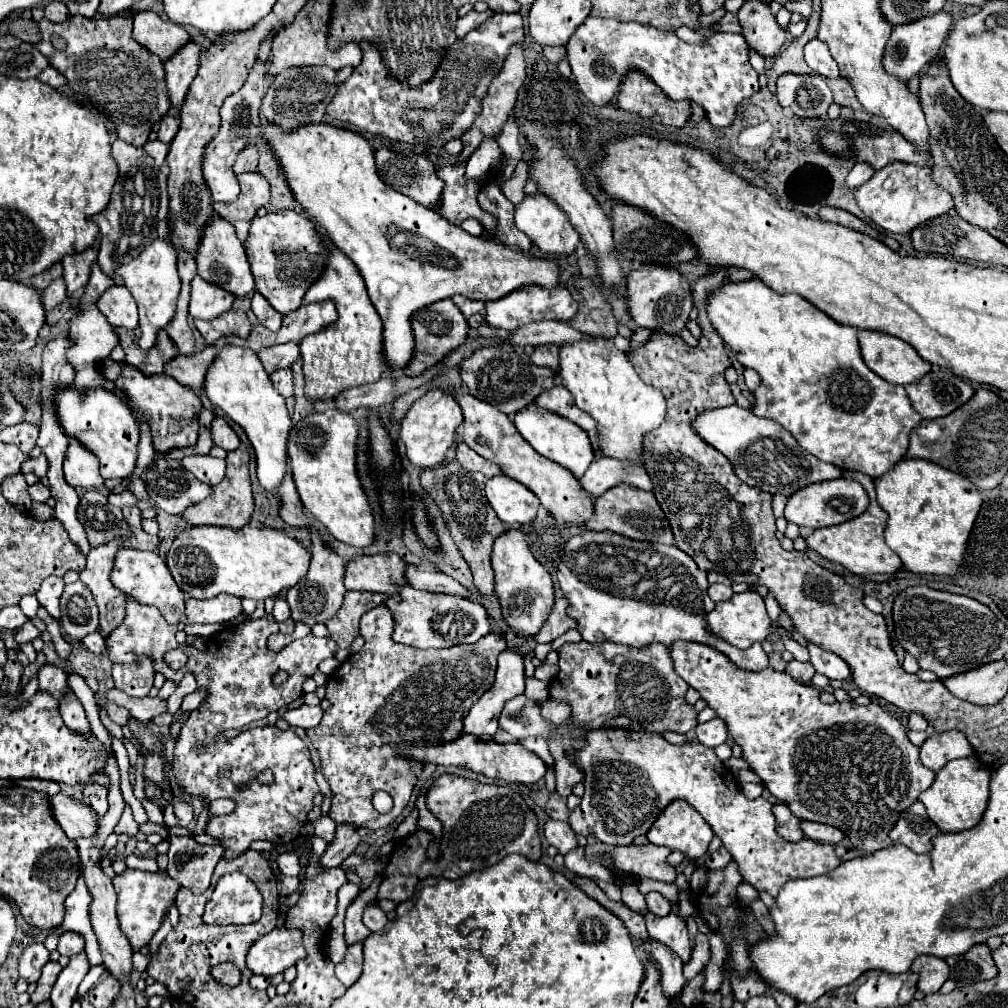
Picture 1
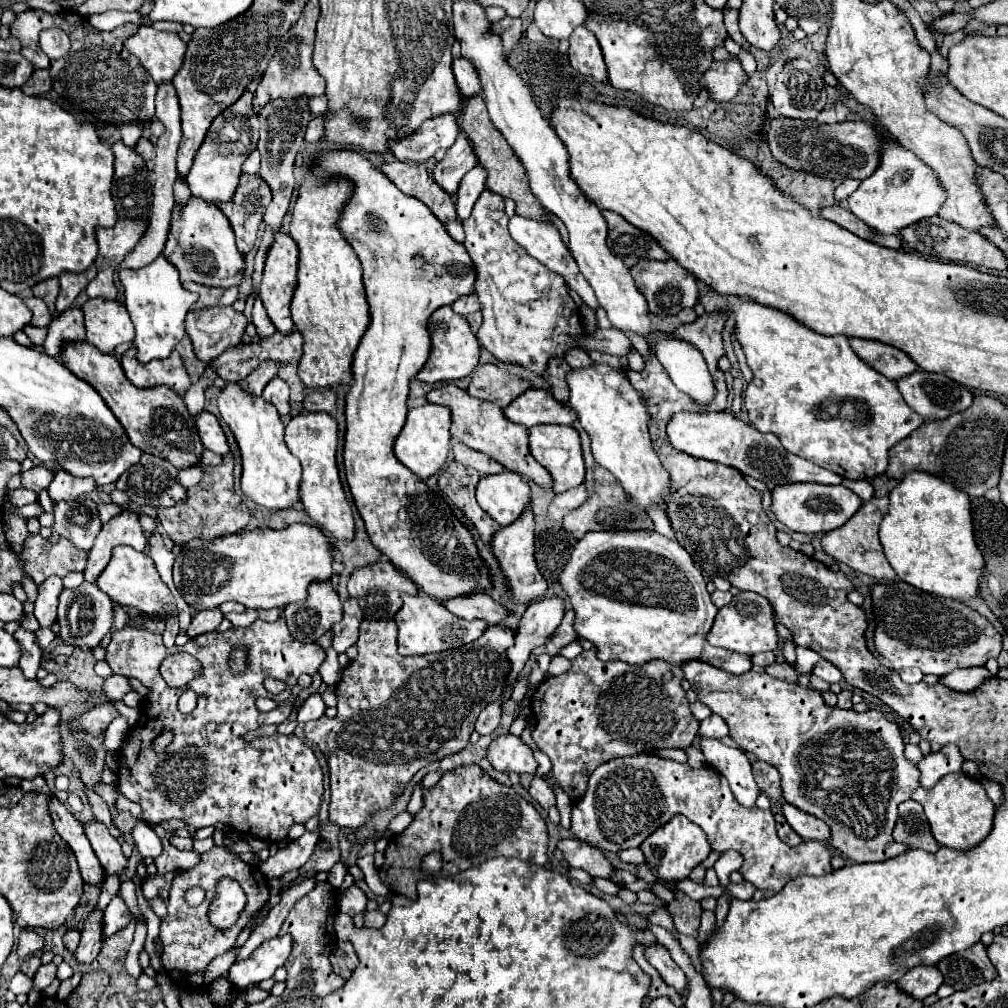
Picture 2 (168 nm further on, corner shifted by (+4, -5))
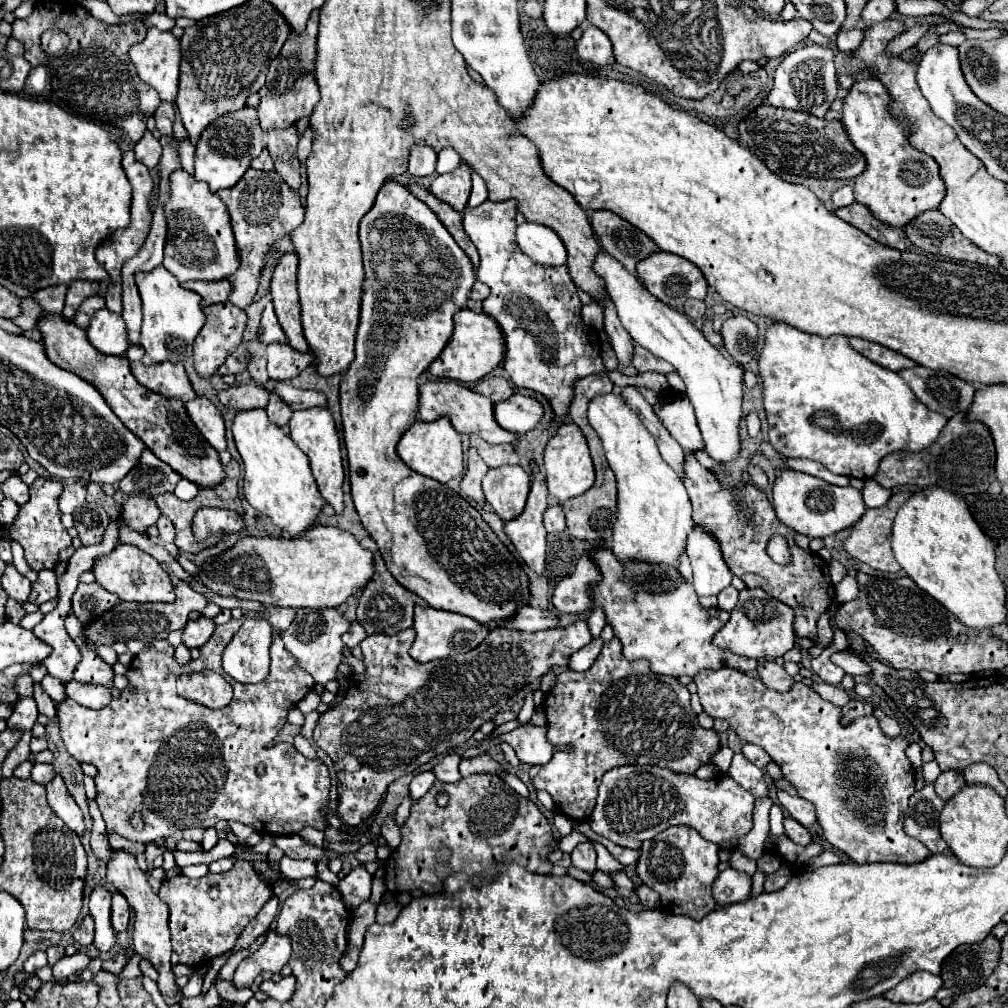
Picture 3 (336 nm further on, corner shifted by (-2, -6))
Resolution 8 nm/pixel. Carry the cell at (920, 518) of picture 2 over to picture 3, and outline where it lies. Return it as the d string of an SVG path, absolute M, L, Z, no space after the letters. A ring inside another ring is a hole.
M923 488L899 510L891 546L907 576L929 596L957 614L969 628L993 628L1005 620L1005 586L995 570L993 542L981 532L963 498L945 488Z

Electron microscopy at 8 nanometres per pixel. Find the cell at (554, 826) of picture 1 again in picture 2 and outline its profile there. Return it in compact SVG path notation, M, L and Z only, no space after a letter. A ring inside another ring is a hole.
M561 839L557 847L563 851L563 857L571 867L583 869L593 877L605 879L613 873L613 865L607 861L607 857L599 849L581 843L579 839Z

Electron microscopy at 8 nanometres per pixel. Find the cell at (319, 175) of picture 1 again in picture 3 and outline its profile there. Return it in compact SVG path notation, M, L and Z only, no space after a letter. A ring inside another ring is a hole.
M385 180L373 208L361 218L359 240L365 264L361 324L357 330L355 360L341 382L343 438L357 514L377 542L389 572L401 586L421 596L433 608L465 614L481 624L505 620L529 600L529 582L519 562L467 500L445 484L409 470L395 450L403 432L417 420L419 376L445 348L453 334L453 314L465 306L475 284L473 264L435 212L397 180ZM421 262L425 262L425 278L417 278L415 270L411 272L411 266Z

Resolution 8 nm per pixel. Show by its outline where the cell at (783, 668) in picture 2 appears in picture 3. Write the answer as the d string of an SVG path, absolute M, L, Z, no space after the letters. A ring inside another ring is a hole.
M773 660L759 662L757 672L759 672L759 678L763 680L763 684L769 686L769 688L773 688L773 690L785 692L785 690L791 688L791 684L793 684L793 678L785 672L785 668L779 666L779 664L773 662Z

